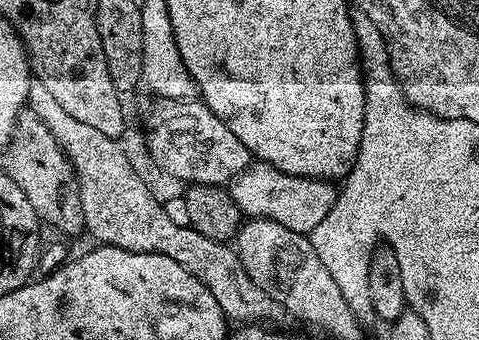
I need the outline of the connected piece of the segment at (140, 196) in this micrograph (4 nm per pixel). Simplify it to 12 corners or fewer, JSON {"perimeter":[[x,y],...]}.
{"perimeter":[[38,80],[96,243],[177,260],[232,323],[279,324],[228,243],[173,224],[116,139]]}

